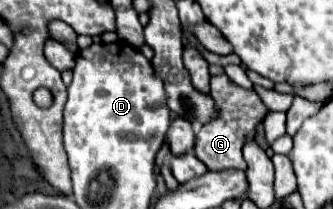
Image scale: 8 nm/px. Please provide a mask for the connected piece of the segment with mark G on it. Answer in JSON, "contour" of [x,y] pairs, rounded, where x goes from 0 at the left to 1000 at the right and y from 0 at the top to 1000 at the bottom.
{"contour":[[[676,359],[634,368],[634,455],[646,502],[664,522],[658,560],[628,598],[610,598],[592,636],[592,751],[634,809],[634,818],[676,818],[676,809],[742,809],[742,780],[724,742],[724,703],[736,675],[766,660],[769,593],[784,589],[808,536],[778,474],[766,435],[736,435],[694,397]]]}

